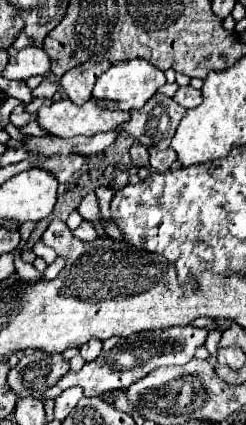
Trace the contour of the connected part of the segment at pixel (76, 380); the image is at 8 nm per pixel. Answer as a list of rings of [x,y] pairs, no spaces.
[[[214,322],[206,328],[172,326],[166,330],[134,334],[134,336],[128,336],[126,340],[110,338],[104,342],[104,348],[102,348],[102,354],[98,356],[98,360],[86,362],[78,372],[68,370],[52,388],[46,390],[42,400],[56,400],[66,388],[72,388],[72,386],[80,386],[84,390],[84,396],[100,396],[100,394],[110,392],[114,388],[126,390],[130,384],[144,378],[146,374],[150,374],[158,366],[184,366],[186,362],[190,362],[194,358],[196,348],[200,348],[206,342],[206,336],[212,330],[218,330],[218,328],[226,330],[228,326],[230,326],[230,322],[226,322],[224,326],[220,322]]]

